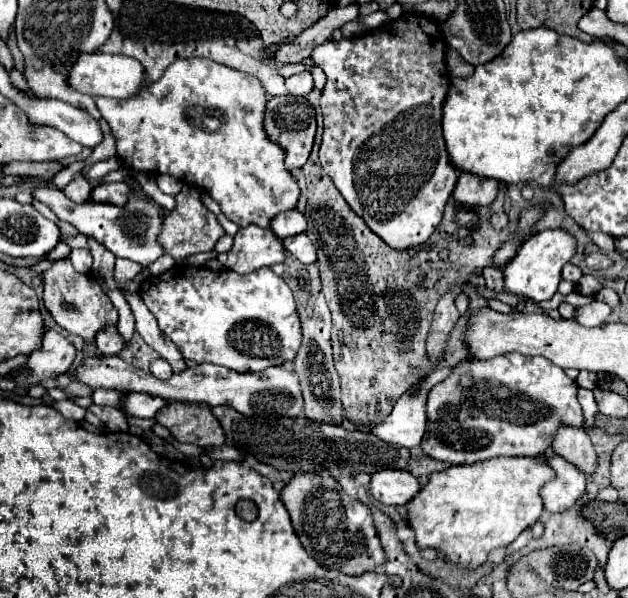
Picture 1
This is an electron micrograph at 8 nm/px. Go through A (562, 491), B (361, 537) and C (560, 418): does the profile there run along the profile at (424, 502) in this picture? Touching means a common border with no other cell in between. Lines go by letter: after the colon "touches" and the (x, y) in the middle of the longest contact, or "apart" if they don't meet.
A: touches (546, 482)
B: apart
C: touches (494, 457)

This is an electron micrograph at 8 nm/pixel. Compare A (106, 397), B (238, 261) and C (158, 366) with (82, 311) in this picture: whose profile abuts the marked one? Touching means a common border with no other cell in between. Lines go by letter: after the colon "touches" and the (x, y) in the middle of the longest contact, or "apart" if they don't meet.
A: apart
B: apart
C: apart

